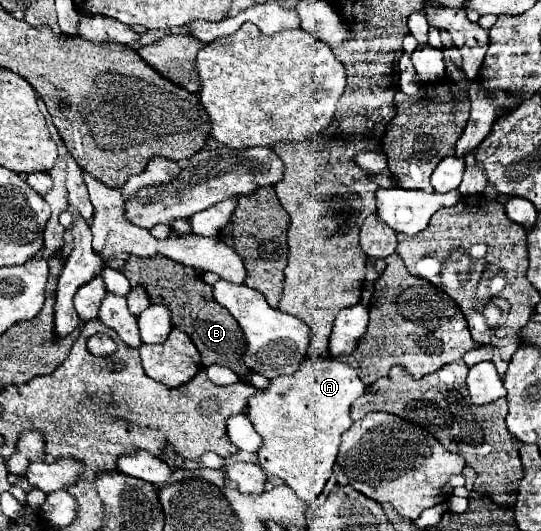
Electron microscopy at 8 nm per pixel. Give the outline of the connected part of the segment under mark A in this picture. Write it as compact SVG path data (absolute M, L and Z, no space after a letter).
M307 358L295 374L279 376L271 380L271 386L261 390L257 396L249 400L247 416L253 422L253 428L261 434L263 446L259 448L259 466L273 476L279 476L285 480L285 484L295 490L295 494L305 502L311 504L315 496L319 496L325 488L327 478L333 472L333 464L337 458L341 434L353 424L349 418L349 408L353 400L365 394L365 384L357 376L355 368L351 368L345 362L333 360L333 358Z

